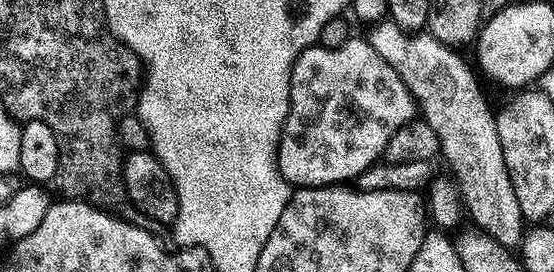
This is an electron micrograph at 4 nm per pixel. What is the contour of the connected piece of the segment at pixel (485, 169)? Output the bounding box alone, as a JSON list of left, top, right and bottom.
[367,20,525,248]

